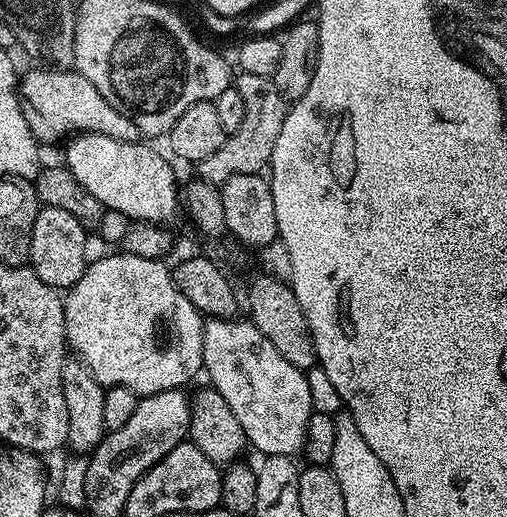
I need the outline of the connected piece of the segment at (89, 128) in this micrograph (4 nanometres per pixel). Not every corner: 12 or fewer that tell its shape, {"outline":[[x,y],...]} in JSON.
{"outline":[[35,68],[17,89],[36,142],[80,132],[140,141],[71,68]]}

